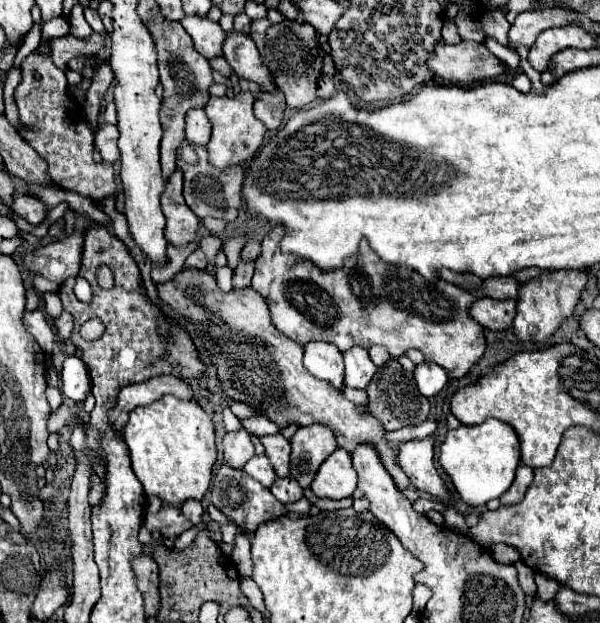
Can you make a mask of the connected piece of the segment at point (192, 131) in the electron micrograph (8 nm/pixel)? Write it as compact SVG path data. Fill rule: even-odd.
M192 108L188 110L186 118L186 138L196 144L208 144L212 136L212 126L206 116L204 108Z

